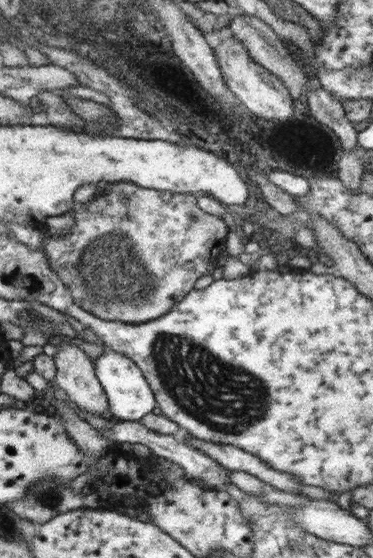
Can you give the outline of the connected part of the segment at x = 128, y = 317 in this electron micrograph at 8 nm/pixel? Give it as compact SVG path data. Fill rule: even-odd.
M117 182L113 185L113 189L103 191L100 195L95 196L89 202L75 203L75 227L73 227L67 235L55 239L47 235L44 240L43 252L47 255L50 269L68 286L71 299L75 302L77 308L85 310L89 314L93 314L96 318L104 321L121 321L125 323L141 323L154 321L163 315L170 313L175 305L189 294L191 290L195 290L195 283L199 278L205 275L211 275L214 270L219 268L219 258L223 258L223 254L227 254L227 236L231 232L233 220L229 216L215 216L201 210L196 205L196 196L201 193L187 193L179 195L167 190L155 190L143 188L131 182Z

